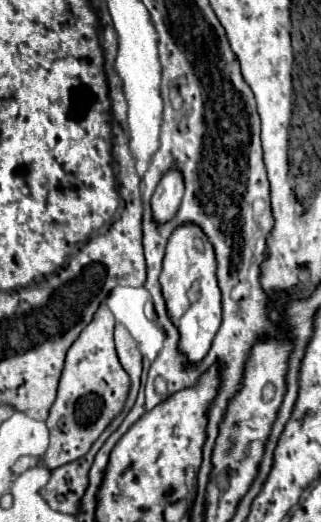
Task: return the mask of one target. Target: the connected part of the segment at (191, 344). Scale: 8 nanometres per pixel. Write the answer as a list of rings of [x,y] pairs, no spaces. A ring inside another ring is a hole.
[[[193,224],[179,226],[171,234],[167,242],[167,252],[163,258],[163,272],[159,276],[159,284],[161,284],[163,300],[167,306],[167,314],[179,332],[179,344],[177,344],[179,352],[185,356],[187,364],[195,366],[207,356],[211,342],[221,324],[221,292],[215,278],[215,256],[213,256],[211,244],[207,242],[205,234],[197,226]],[[197,240],[203,242],[205,246],[203,252],[197,250]],[[197,278],[201,280],[201,298],[197,302],[189,302],[187,288]]]

